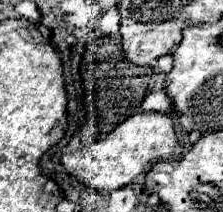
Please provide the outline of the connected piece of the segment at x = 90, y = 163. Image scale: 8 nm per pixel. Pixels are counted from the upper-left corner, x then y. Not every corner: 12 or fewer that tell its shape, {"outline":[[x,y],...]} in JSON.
{"outline":[[169,113],[131,115],[103,141],[63,155],[99,193],[147,163],[179,159]]}

